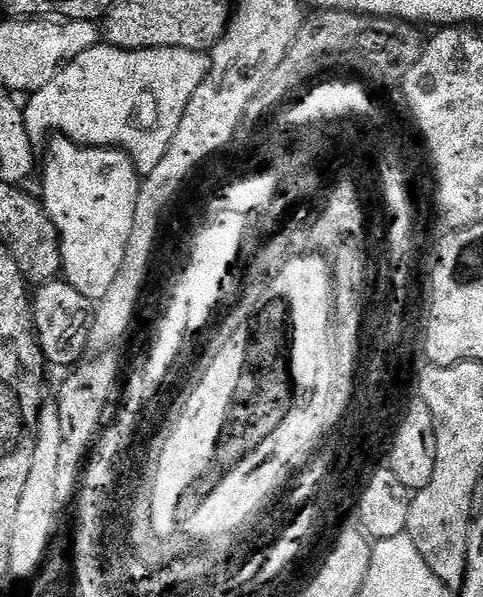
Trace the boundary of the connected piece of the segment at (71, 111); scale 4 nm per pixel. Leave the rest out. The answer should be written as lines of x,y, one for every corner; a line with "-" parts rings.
105,46
103,50
108,71
62,69
42,89
27,96
28,104
22,107
26,133
36,145
55,133
82,147
115,147
132,158
137,171
153,171
166,157
194,89
208,76
209,56
186,49
126,51

